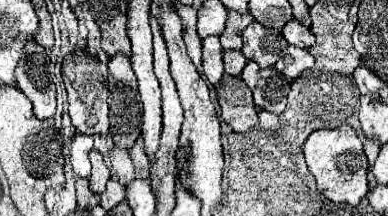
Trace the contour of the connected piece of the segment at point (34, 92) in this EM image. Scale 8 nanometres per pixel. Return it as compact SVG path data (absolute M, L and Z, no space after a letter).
M30 40L18 62L16 78L18 88L34 104L34 114L40 120L48 120L56 114L56 90L48 66L50 60L46 50Z

